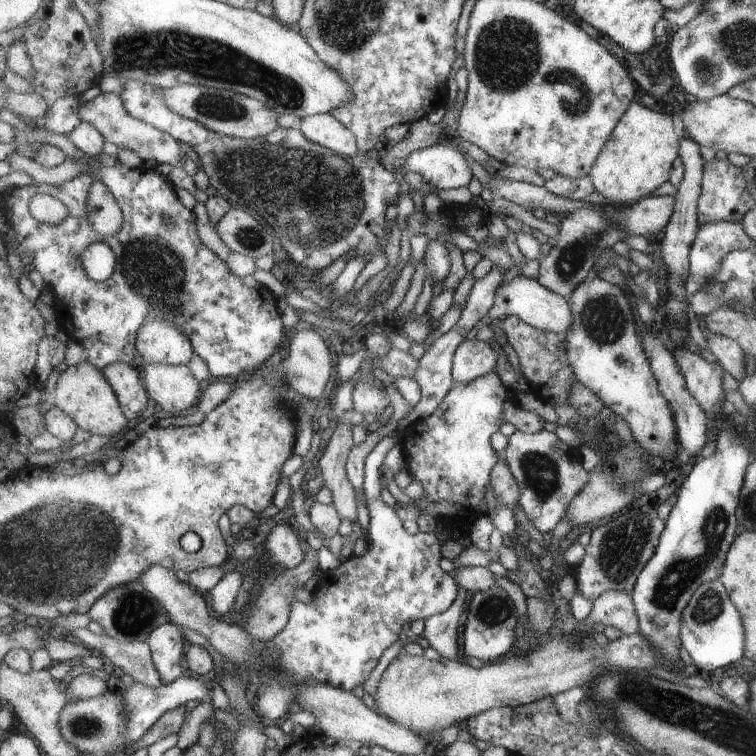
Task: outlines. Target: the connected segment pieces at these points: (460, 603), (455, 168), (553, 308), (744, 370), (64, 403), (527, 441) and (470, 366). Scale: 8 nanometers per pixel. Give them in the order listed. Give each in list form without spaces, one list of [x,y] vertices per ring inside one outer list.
[[[461,586],[456,602],[444,614],[434,615],[426,621],[425,637],[430,645],[435,648],[442,657],[449,659],[458,658],[462,652],[462,646],[458,644],[460,636],[460,618],[464,614],[464,606],[468,602],[468,589]]]
[[[439,142],[413,152],[400,170],[403,175],[418,173],[424,182],[442,190],[468,186],[475,177],[470,160],[458,148]]]
[[[523,275],[517,276],[500,289],[496,304],[486,317],[488,321],[499,323],[512,315],[518,315],[524,322],[543,331],[563,335],[566,335],[575,323],[575,314],[569,298],[550,290],[538,279],[531,279]]]
[[[714,334],[708,342],[706,353],[715,360],[720,361],[724,368],[739,382],[745,381],[748,374],[748,353],[736,340],[725,335]]]
[[[87,360],[84,363],[68,366],[55,388],[56,406],[63,408],[84,430],[93,435],[118,436],[130,426],[130,419],[124,412],[118,393],[103,369]]]
[[[544,429],[533,435],[517,430],[508,439],[509,445],[503,454],[523,488],[520,505],[536,528],[549,536],[569,514],[571,504],[585,490],[593,474],[584,468],[579,450],[568,446],[556,433]]]
[[[468,338],[459,346],[453,370],[456,384],[470,384],[473,380],[496,372],[501,358],[490,341]]]

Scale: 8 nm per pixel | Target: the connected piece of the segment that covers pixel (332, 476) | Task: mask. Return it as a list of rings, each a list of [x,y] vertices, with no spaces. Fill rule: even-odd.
[[[342,423],[334,431],[325,452],[318,457],[316,469],[323,473],[325,486],[332,491],[334,507],[344,520],[357,524],[358,496],[356,487],[350,482],[346,464],[354,448],[354,424]]]

